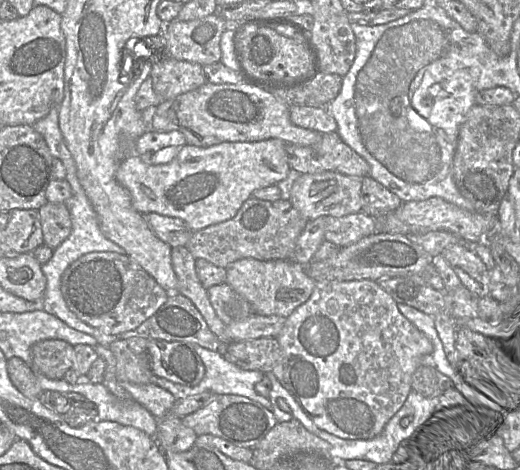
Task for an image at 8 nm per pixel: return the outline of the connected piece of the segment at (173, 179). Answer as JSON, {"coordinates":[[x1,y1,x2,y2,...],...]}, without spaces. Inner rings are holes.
{"coordinates":[[266,139,256,142,222,142,210,147,183,145,177,155,168,163,152,164,150,156,153,152,143,155,130,154,118,166,116,180,126,188,132,198,132,204,141,214,158,213,176,217,196,232,210,225,232,219,250,197,260,188,274,185,284,180,291,168,286,152,287,144,280,139]]}

